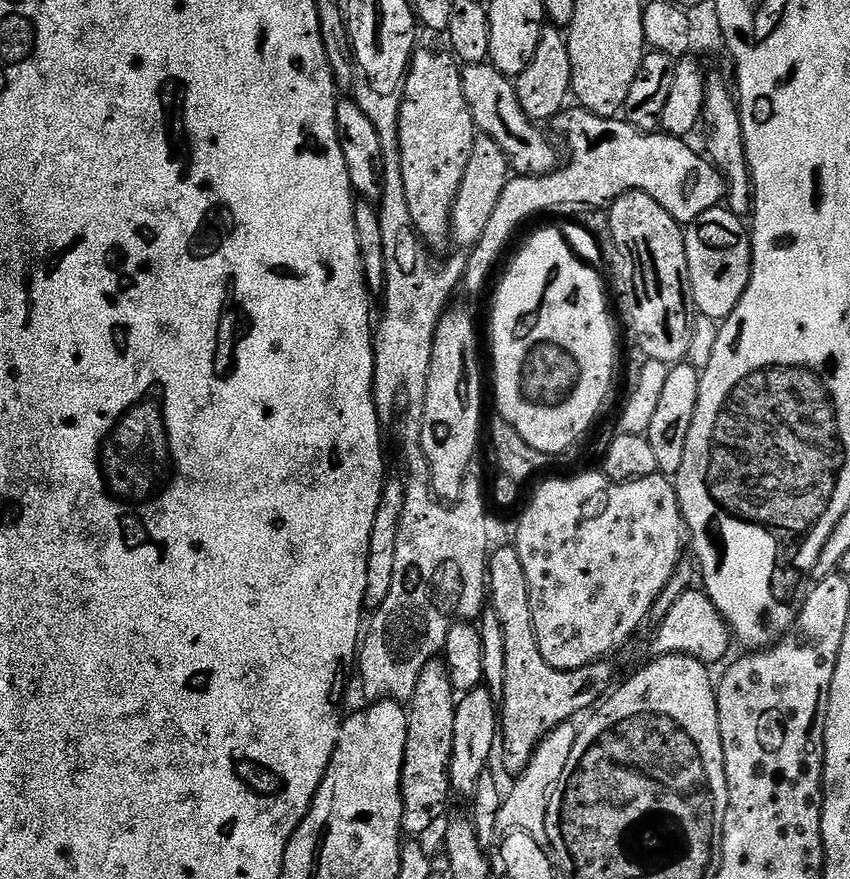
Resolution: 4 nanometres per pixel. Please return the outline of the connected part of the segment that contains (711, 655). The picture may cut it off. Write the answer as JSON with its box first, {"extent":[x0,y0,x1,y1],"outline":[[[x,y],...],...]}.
{"extent":[651,586,734,666],"outline":[[[696,586],[684,592],[682,598],[678,598],[678,602],[674,602],[674,606],[670,606],[670,611],[660,619],[655,627],[656,633],[652,636],[651,655],[653,657],[690,656],[695,660],[701,660],[706,665],[715,666],[727,654],[728,647],[733,647],[734,644],[732,629],[729,628],[728,623],[722,618],[718,606],[714,606],[714,602],[709,598],[707,592]]]}

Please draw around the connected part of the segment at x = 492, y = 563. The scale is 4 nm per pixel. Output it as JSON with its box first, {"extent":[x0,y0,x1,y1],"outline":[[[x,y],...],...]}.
{"extent":[486,546,616,778],"outline":[[[496,546],[491,549],[486,569],[486,588],[490,593],[490,606],[494,614],[498,614],[498,622],[502,622],[502,642],[506,645],[506,686],[502,707],[498,712],[498,736],[502,741],[502,752],[504,748],[504,768],[509,772],[509,777],[515,778],[526,770],[530,758],[536,753],[536,747],[555,728],[560,727],[562,722],[579,717],[579,712],[587,713],[605,699],[606,693],[613,687],[612,679],[615,678],[616,672],[608,665],[607,659],[595,660],[593,664],[567,672],[550,666],[550,662],[542,658],[542,650],[538,650],[538,638],[534,634],[534,614],[530,614],[530,586],[526,586],[522,558],[518,558],[515,546]]]}

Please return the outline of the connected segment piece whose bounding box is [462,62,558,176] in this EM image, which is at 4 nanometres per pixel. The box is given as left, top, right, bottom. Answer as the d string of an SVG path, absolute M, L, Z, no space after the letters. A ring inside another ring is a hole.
M491 62L465 64L462 68L462 90L479 131L494 138L494 142L502 146L502 154L506 154L513 173L521 176L545 176L548 172L556 171L556 148L540 129L543 127L531 120L522 106L518 106L516 85L509 77L502 75Z

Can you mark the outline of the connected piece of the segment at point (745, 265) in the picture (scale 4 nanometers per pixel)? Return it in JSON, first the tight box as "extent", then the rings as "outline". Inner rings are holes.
{"extent":[684,207,752,322],"outline":[[[727,207],[711,208],[684,228],[684,245],[695,311],[723,322],[738,306],[752,273],[752,238],[745,221]]]}

